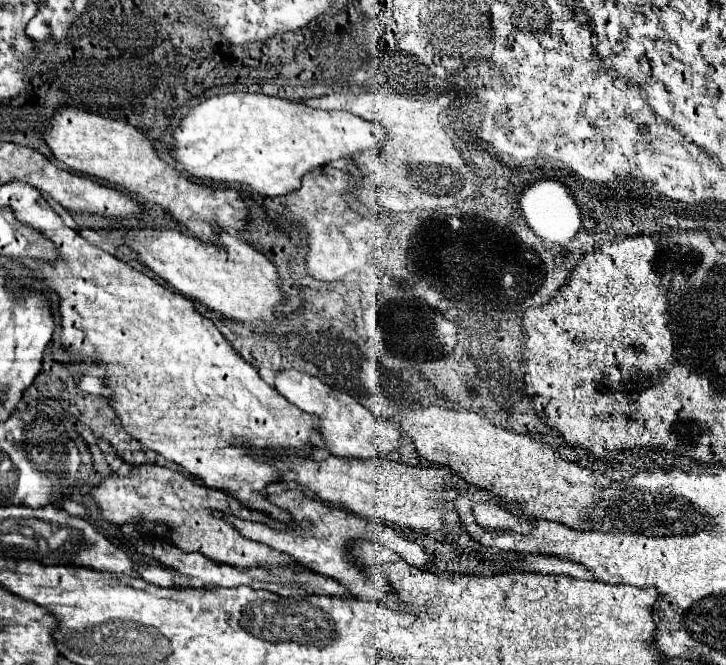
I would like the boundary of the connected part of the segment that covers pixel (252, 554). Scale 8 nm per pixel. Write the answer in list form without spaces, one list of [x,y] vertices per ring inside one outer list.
[[[139,464],[139,466],[131,466],[125,476],[111,474],[101,484],[93,486],[89,494],[99,506],[105,522],[125,524],[131,522],[133,518],[149,518],[149,520],[161,518],[161,522],[165,522],[171,528],[169,542],[173,542],[185,552],[201,552],[211,560],[225,562],[239,568],[257,566],[257,564],[279,566],[281,562],[293,562],[291,558],[285,558],[285,554],[277,554],[277,550],[271,550],[265,544],[257,544],[257,542],[249,542],[247,538],[241,538],[241,534],[237,534],[237,530],[233,530],[227,522],[221,522],[211,516],[211,510],[221,510],[251,522],[267,522],[265,512],[245,508],[237,500],[229,498],[229,494],[225,494],[223,490],[207,488],[181,472],[161,468],[155,464]]]

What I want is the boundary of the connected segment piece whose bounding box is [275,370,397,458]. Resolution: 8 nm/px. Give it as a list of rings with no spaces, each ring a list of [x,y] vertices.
[[[297,370],[279,372],[275,376],[275,388],[279,394],[283,394],[291,404],[295,404],[299,410],[305,410],[307,414],[315,414],[319,418],[319,434],[323,448],[335,456],[345,458],[373,458],[381,454],[389,454],[391,446],[397,438],[393,438],[391,422],[375,418],[365,406],[361,406],[355,398],[337,392],[323,382],[319,382],[313,376],[301,374]]]

